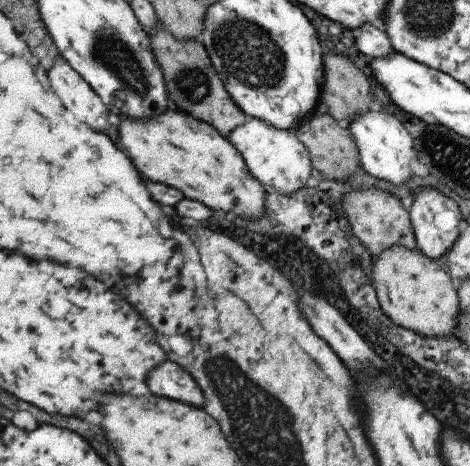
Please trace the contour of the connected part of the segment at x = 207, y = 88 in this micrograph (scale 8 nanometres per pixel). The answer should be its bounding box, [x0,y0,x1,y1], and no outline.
[148,26,248,138]

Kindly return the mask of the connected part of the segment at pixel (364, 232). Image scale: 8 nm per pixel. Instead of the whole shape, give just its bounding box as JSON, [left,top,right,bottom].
[342,184,418,257]

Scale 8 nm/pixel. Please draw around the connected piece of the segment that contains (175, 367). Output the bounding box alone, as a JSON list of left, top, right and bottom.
[148,362,204,406]

